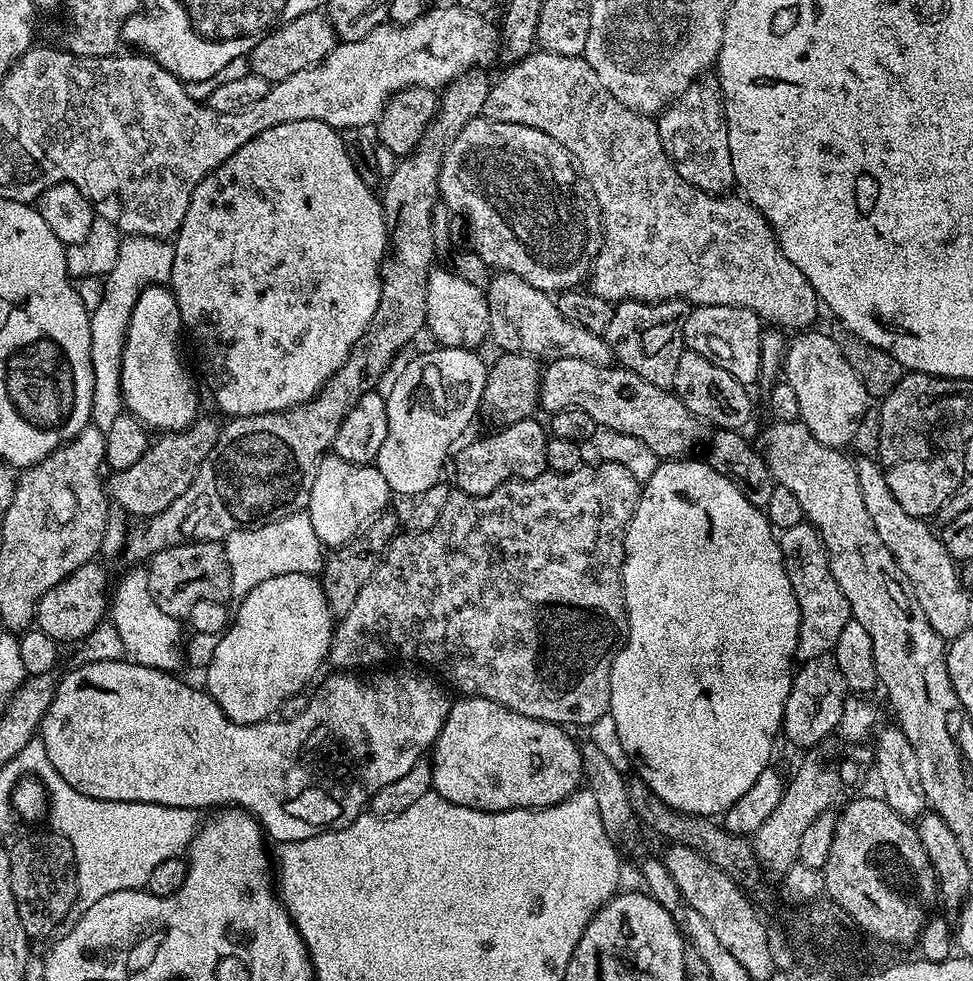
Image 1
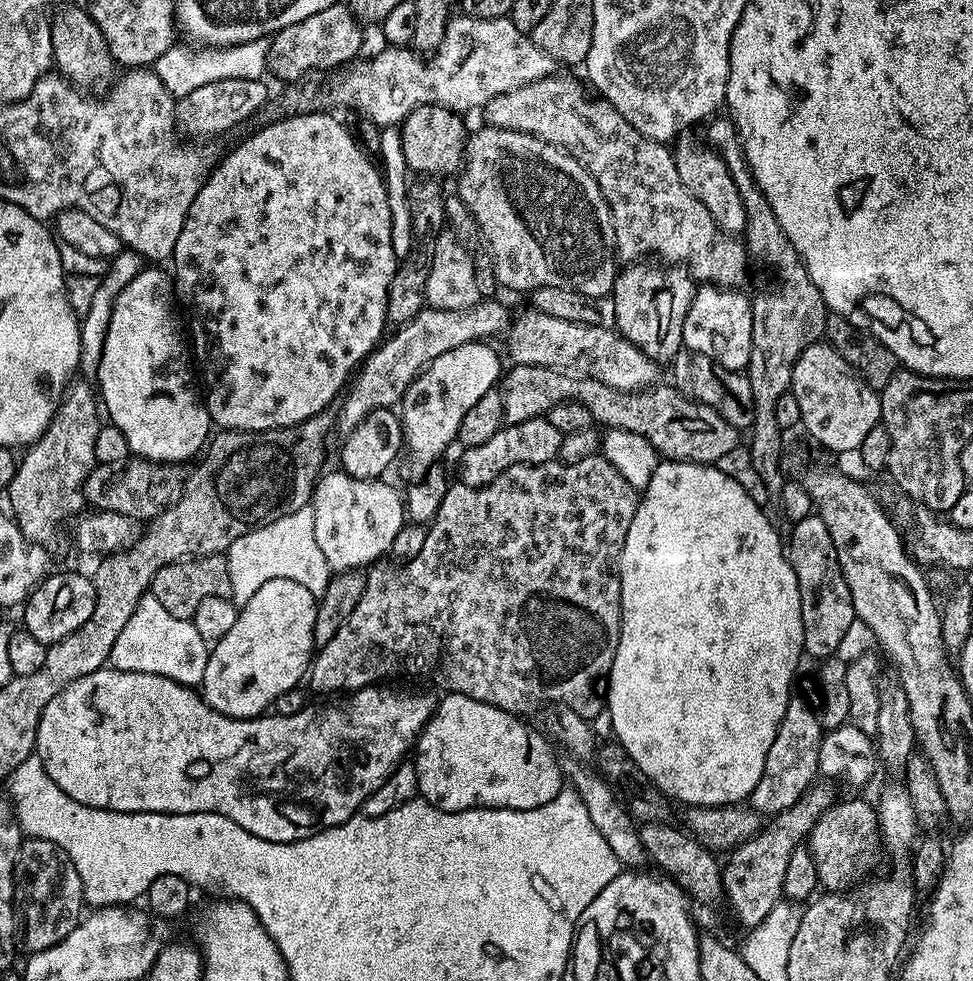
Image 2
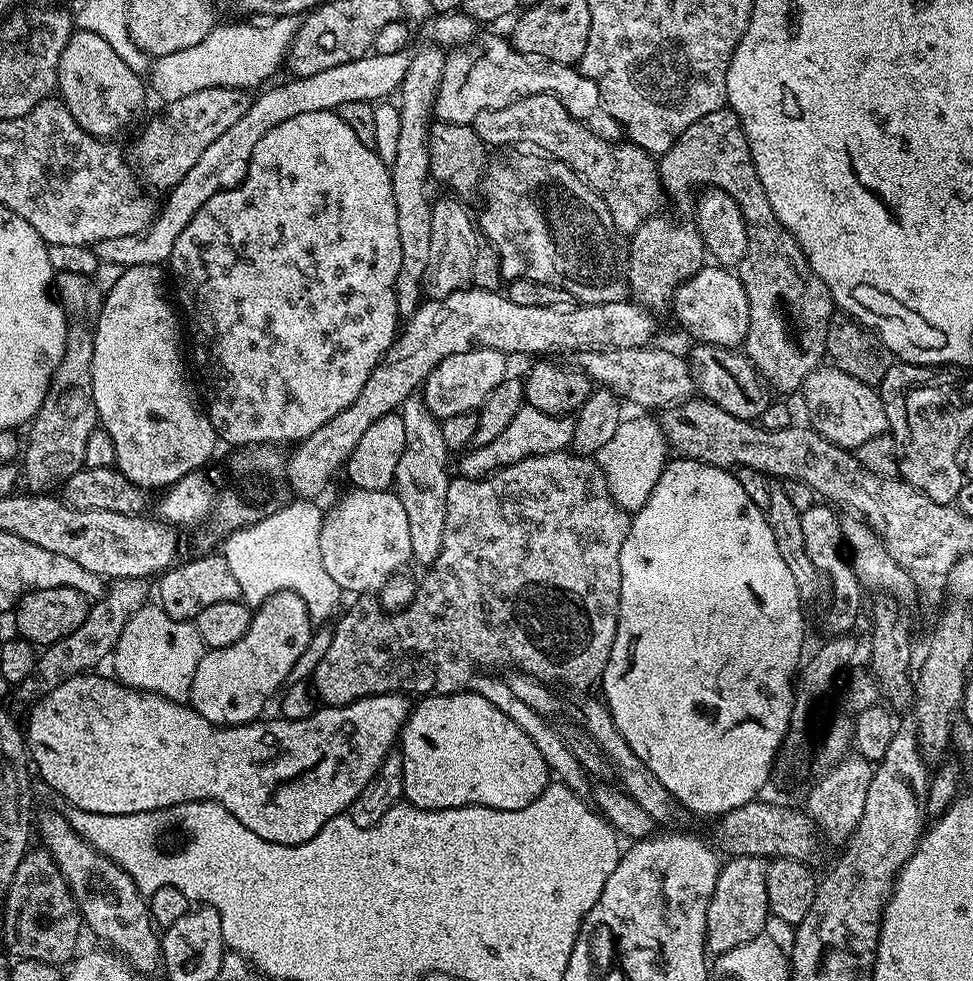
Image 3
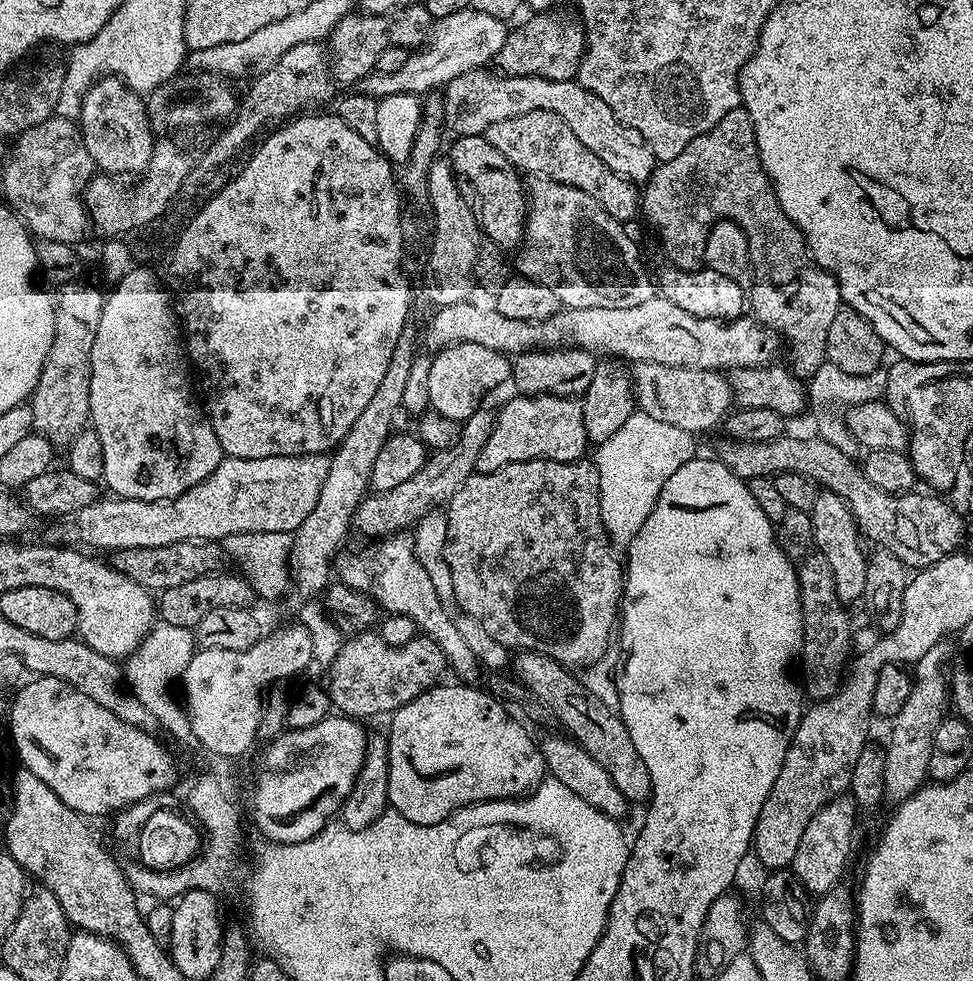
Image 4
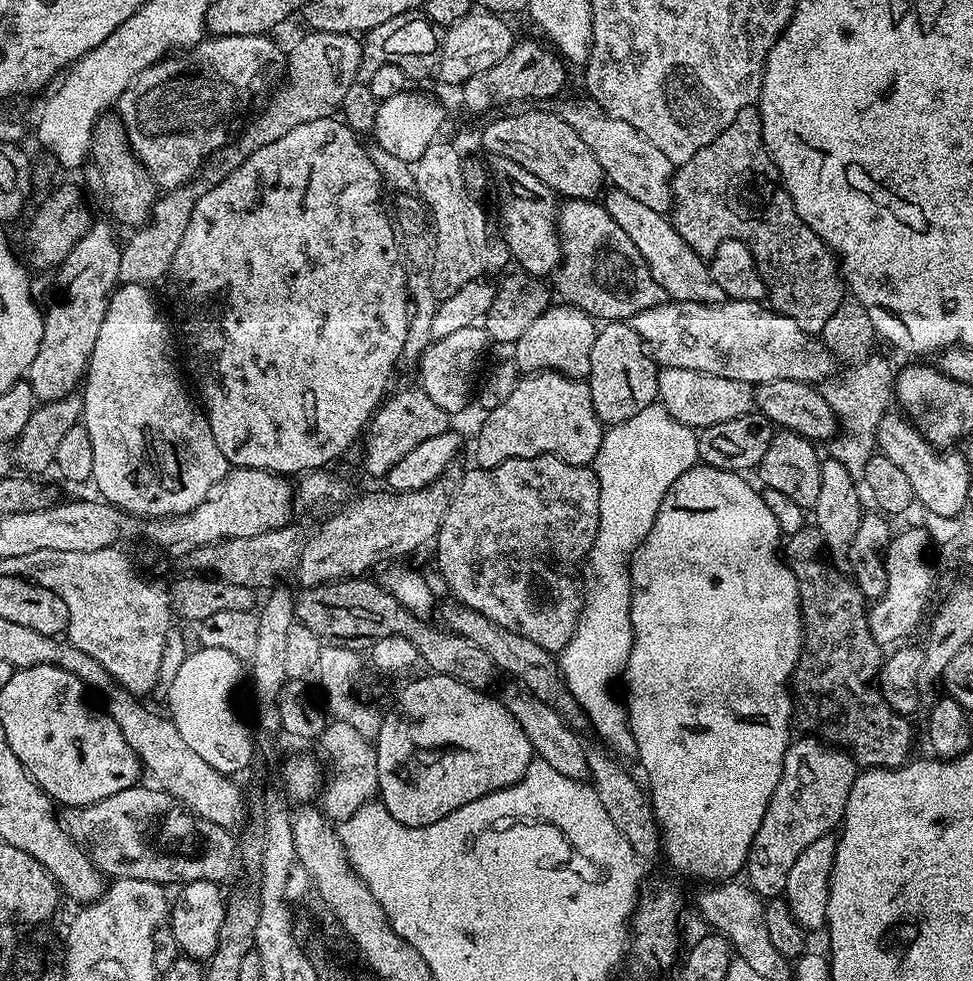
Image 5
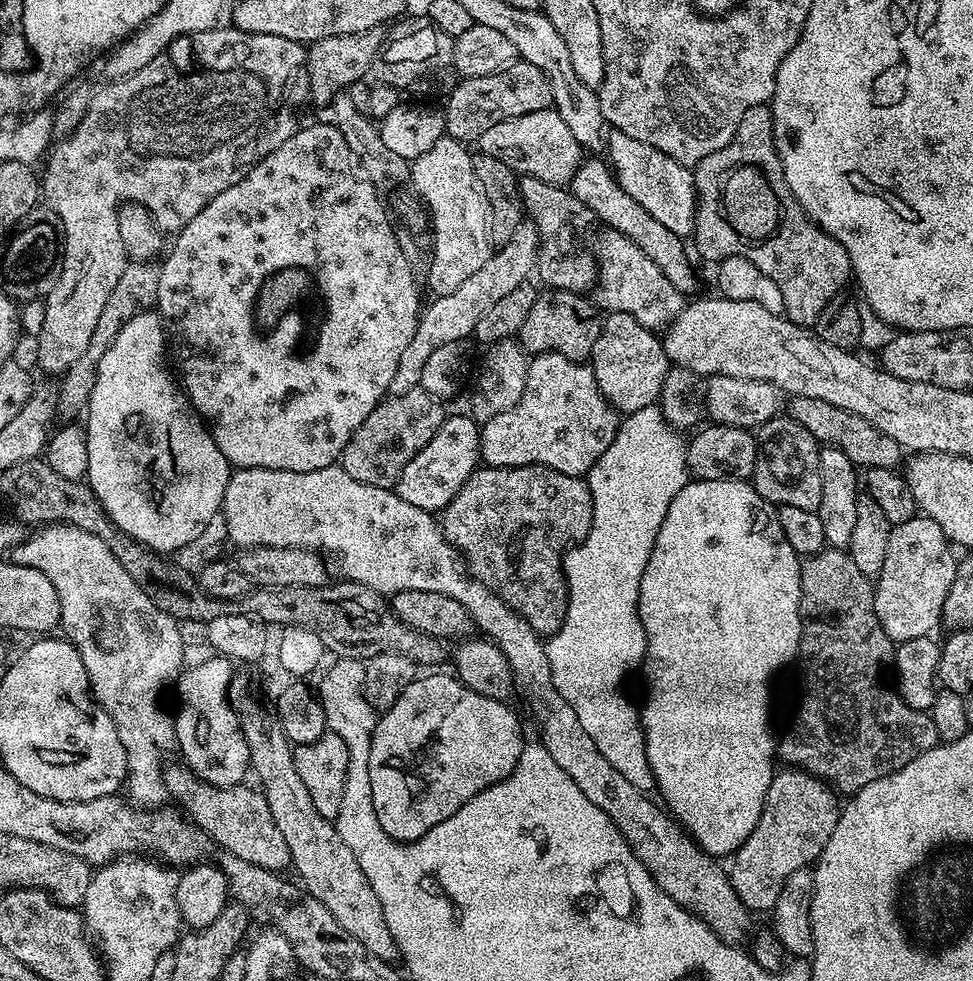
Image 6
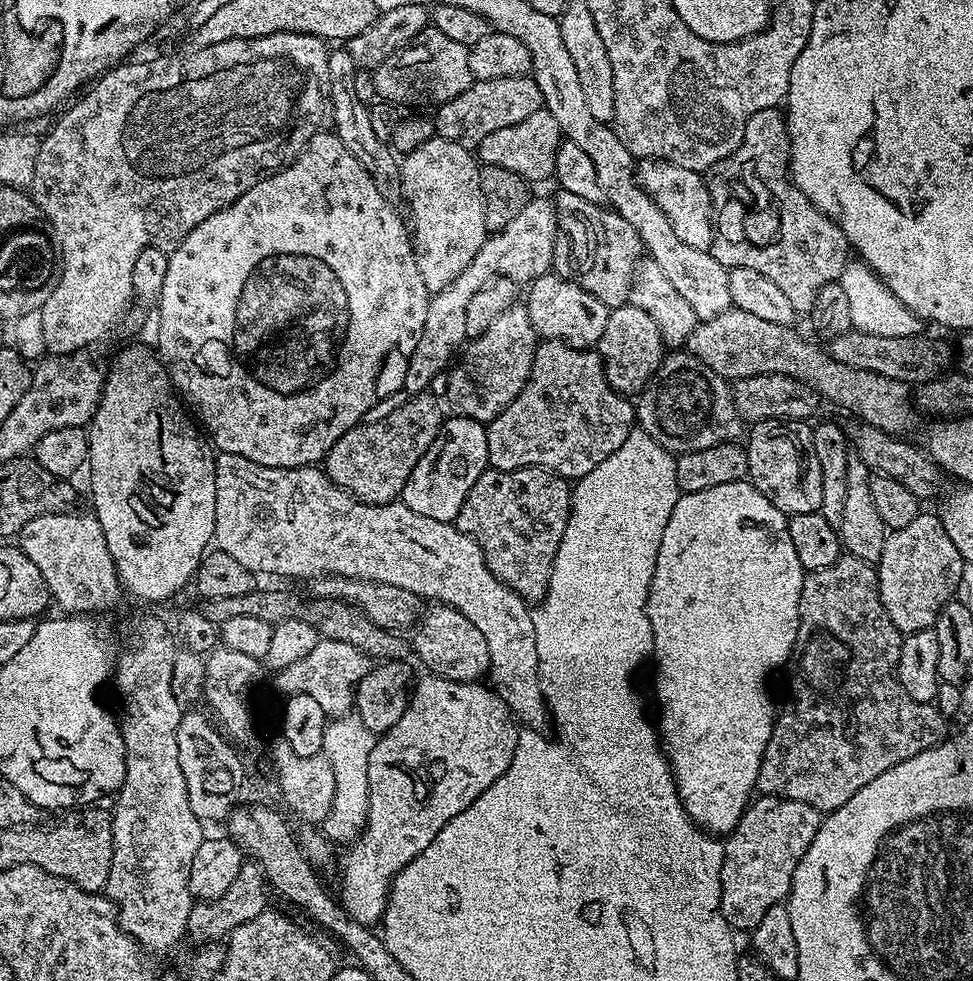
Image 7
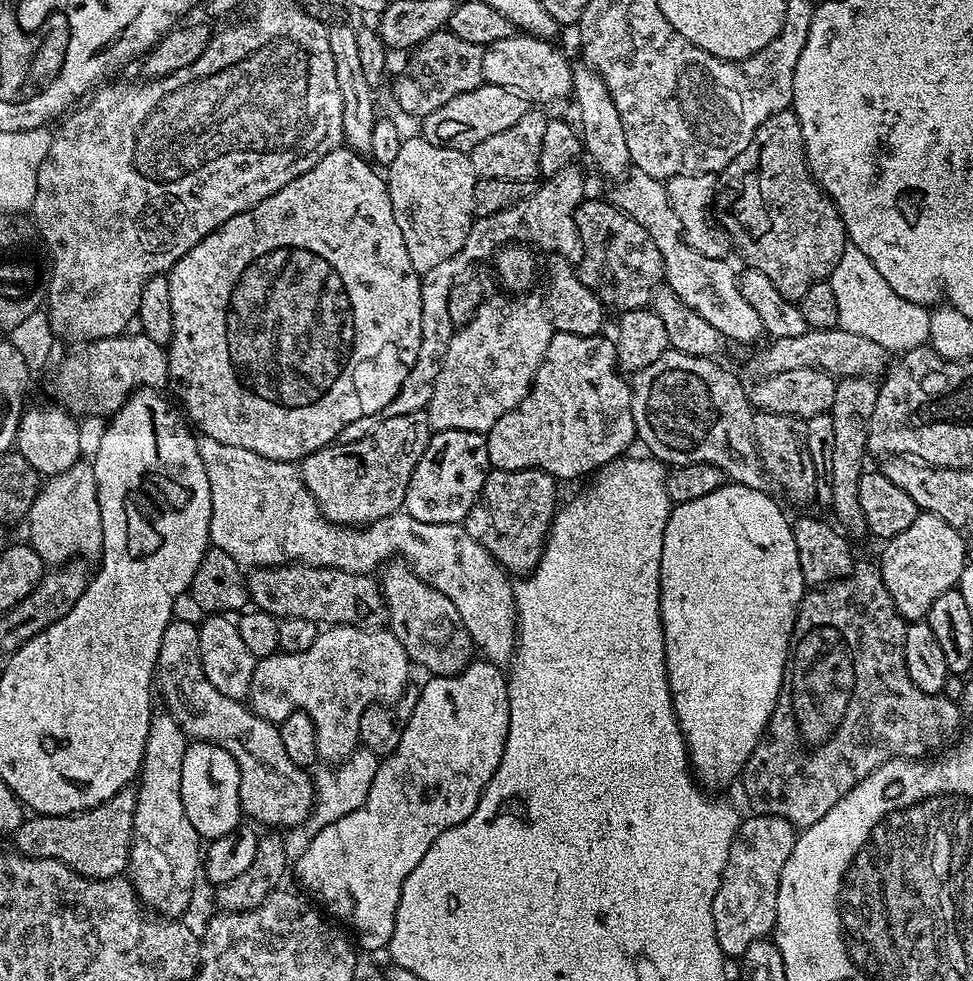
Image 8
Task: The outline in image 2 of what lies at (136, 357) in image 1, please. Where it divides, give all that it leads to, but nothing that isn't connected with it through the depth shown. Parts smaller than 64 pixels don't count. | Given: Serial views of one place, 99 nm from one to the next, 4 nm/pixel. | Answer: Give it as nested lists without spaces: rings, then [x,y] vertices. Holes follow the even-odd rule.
[[[144,266],[141,267],[138,274],[134,274],[134,278],[130,278],[130,282],[126,282],[126,286],[122,286],[122,290],[118,294],[118,298],[112,307],[112,317],[110,318],[110,326],[104,335],[104,345],[102,346],[102,358],[99,362],[99,370],[96,375],[98,384],[98,396],[102,401],[103,411],[106,413],[107,419],[118,430],[122,430],[122,434],[126,437],[129,453],[133,457],[142,460],[152,460],[155,464],[179,464],[183,465],[184,460],[188,460],[191,456],[199,457],[205,451],[206,445],[210,439],[210,433],[213,431],[214,425],[210,414],[208,413],[208,405],[196,393],[196,384],[192,381],[192,368],[188,365],[188,356],[190,360],[190,344],[186,339],[186,328],[182,323],[181,313],[178,311],[177,301],[174,299],[174,280],[171,275],[168,276],[163,272],[160,266]]]

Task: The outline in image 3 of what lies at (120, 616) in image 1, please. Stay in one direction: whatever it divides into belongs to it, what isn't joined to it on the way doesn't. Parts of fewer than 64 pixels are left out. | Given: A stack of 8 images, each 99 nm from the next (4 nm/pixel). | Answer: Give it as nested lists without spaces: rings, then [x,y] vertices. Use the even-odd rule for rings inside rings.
[[[147,604],[123,628],[110,657],[110,665],[120,683],[185,703],[191,695],[193,674],[205,651],[193,621],[172,619],[159,605]]]

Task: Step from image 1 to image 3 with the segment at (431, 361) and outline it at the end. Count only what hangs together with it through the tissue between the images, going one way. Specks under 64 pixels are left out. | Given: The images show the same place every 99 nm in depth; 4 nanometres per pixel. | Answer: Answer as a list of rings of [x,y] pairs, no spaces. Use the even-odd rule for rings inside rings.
[[[475,348],[462,354],[450,354],[428,375],[422,385],[426,406],[436,418],[457,416],[463,412],[476,412],[484,399],[509,375],[509,357],[498,350]]]

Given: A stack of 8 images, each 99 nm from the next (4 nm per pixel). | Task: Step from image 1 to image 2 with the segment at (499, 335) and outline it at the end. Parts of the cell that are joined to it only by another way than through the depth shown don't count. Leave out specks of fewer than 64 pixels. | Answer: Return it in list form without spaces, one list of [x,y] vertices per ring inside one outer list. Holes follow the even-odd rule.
[[[526,308],[511,321],[506,334],[510,360],[522,365],[546,365],[582,375],[624,392],[640,391],[655,385],[659,364],[643,354],[630,341],[602,324],[582,324],[553,318],[533,308]]]

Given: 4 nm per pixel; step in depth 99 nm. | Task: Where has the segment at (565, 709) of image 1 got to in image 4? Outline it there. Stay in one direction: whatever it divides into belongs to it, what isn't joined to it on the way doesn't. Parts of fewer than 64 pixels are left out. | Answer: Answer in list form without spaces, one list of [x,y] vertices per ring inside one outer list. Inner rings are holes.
[[[581,458],[570,462],[554,462],[553,460],[528,460],[514,462],[510,466],[502,466],[502,470],[493,472],[476,472],[452,496],[446,505],[448,517],[448,537],[444,553],[448,555],[450,574],[454,578],[454,599],[462,611],[478,618],[482,626],[486,626],[489,634],[494,634],[498,642],[502,642],[509,650],[527,650],[541,652],[554,658],[560,664],[587,666],[596,663],[605,655],[608,639],[613,639],[614,629],[618,624],[620,602],[624,594],[625,569],[616,561],[614,545],[608,539],[608,532],[602,522],[600,513],[600,483],[595,463]],[[360,630],[345,639],[343,646],[340,647],[338,658],[334,658],[334,662],[328,667],[326,691],[337,713],[364,722],[367,721],[367,716],[380,716],[383,712],[385,714],[397,712],[402,705],[418,698],[418,694],[422,694],[427,688],[436,687],[443,677],[440,676],[443,672],[446,672],[444,651],[428,635],[420,634],[410,642],[393,646],[381,638],[379,631]]]

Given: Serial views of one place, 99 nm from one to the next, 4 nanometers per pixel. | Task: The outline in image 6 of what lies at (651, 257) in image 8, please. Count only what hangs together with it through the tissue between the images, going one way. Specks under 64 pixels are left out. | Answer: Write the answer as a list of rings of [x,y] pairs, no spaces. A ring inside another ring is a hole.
[[[520,176],[518,180],[522,207],[527,219],[540,231],[540,252],[536,256],[538,273],[549,289],[561,288],[567,292],[587,293],[596,283],[596,258],[586,245],[580,241],[580,232],[594,217],[576,195],[567,187],[547,184],[538,178]]]

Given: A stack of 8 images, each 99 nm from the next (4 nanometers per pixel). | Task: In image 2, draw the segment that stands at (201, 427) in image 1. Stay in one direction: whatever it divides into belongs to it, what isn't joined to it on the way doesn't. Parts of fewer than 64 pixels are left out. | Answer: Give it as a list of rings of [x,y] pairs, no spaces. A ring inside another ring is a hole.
[[[139,458],[129,459],[123,466],[97,464],[84,483],[84,499],[93,509],[117,512],[137,522],[151,522],[182,498],[186,476],[180,471],[179,464],[155,464]]]

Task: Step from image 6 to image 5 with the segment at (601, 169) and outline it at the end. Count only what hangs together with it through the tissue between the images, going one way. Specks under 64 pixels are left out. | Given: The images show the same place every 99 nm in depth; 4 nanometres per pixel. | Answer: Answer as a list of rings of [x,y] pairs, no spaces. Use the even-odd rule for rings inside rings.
[[[609,187],[603,193],[602,203],[606,214],[610,214],[610,218],[614,218],[614,222],[618,222],[618,226],[622,226],[626,238],[630,238],[630,242],[634,242],[634,246],[638,246],[638,254],[642,254],[654,282],[658,282],[658,286],[662,286],[665,297],[671,298],[673,301],[685,300],[699,304],[724,303],[726,297],[722,286],[718,286],[718,282],[714,282],[705,257],[694,254],[694,250],[690,250],[690,246],[686,246],[686,242],[682,242],[671,219],[665,213],[650,210],[650,206],[637,202],[632,195],[613,187]]]

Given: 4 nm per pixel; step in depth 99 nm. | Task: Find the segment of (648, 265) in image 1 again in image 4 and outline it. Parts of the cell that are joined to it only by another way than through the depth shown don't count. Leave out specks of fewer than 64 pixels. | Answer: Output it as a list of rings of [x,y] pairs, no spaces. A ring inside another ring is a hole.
[[[534,110],[518,118],[506,118],[506,122],[498,122],[487,128],[484,136],[490,146],[494,146],[494,150],[498,150],[498,154],[505,156],[521,173],[536,172],[532,174],[586,190],[586,194],[597,200],[615,220],[629,222],[638,216],[637,185],[611,172],[598,154],[586,150],[586,146],[574,138],[574,130],[570,130],[570,126],[566,126],[558,114]]]

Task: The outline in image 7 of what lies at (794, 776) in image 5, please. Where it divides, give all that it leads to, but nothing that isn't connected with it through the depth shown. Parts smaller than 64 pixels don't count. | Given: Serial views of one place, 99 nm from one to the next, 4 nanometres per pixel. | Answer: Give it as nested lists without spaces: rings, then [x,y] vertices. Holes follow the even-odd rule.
[[[765,795],[759,799],[745,810],[738,826],[727,833],[723,841],[720,912],[734,930],[755,928],[770,906],[787,897],[792,888],[794,870],[810,842],[814,842],[814,834],[818,834],[822,819],[822,813],[806,802]]]

